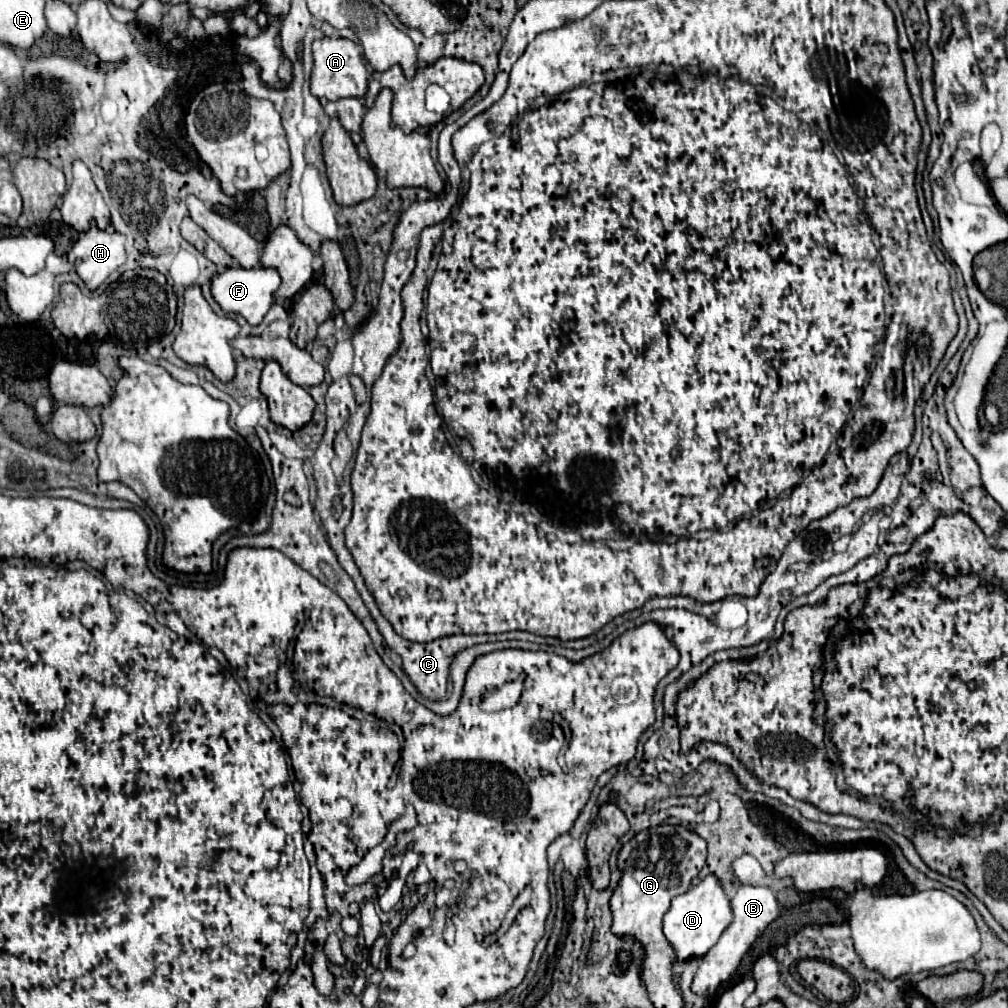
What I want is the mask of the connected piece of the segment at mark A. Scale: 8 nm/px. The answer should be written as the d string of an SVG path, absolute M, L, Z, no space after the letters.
M323 37L313 43L313 71L311 71L311 93L321 101L337 101L343 97L363 97L367 93L367 69L361 61L361 49L351 39L343 37Z

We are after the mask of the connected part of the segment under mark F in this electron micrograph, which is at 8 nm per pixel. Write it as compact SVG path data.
M227 267L211 279L213 299L225 313L237 313L245 317L251 325L259 325L273 303L273 293L277 291L281 279L275 269L243 269L243 267Z

